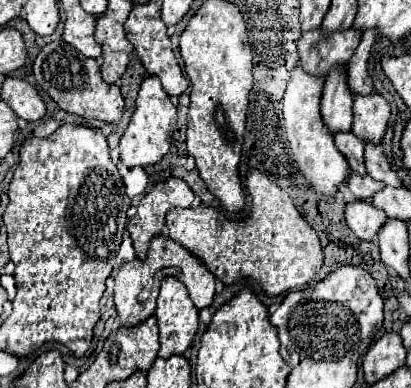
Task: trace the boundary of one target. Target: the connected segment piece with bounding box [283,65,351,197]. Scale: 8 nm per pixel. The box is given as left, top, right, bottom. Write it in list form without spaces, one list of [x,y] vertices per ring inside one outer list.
[[[297,65],[287,83],[287,91],[283,95],[283,121],[285,121],[285,133],[291,143],[297,167],[305,177],[307,185],[323,197],[335,197],[339,187],[349,181],[351,169],[345,157],[341,157],[341,153],[335,149],[333,135],[325,129],[321,121],[321,113],[319,113],[321,89],[323,89],[323,79],[305,75],[303,69]]]

